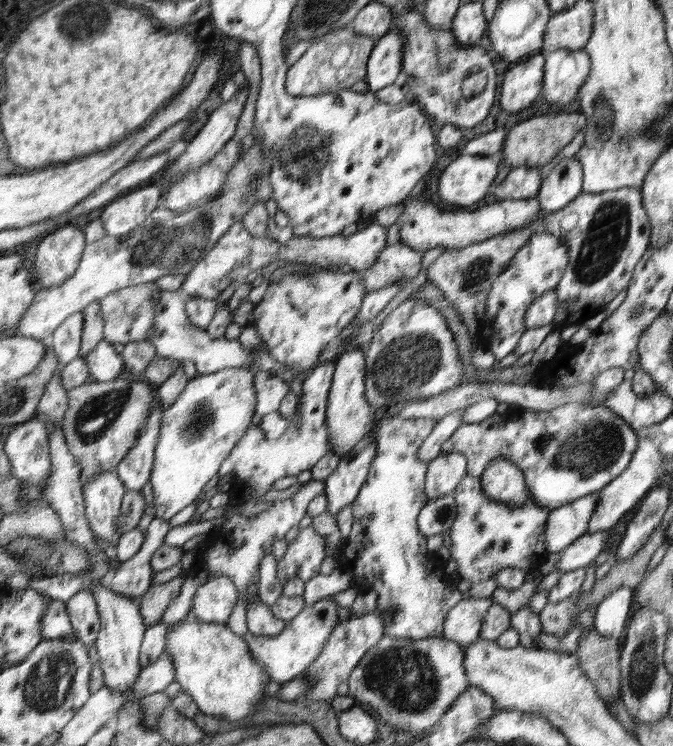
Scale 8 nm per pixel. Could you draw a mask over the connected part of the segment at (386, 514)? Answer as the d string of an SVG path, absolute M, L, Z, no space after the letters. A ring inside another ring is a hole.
M392 417L380 421L380 424L377 426L378 428L374 428L376 429L376 431L373 431L376 440L376 457L372 460L372 464L370 465L370 471L368 472L366 483L364 484L364 486L362 486L358 497L351 502L354 521L351 528L351 533L348 537L345 538L346 542L344 543L344 545L347 547L346 557L348 557L350 559L350 562L352 562L352 568L347 568L345 566L342 566L341 568L344 571L350 570L352 583L358 584L354 585L358 593L362 593L365 590L371 589L374 590L376 594L378 594L376 611L378 611L383 618L383 623L386 627L386 636L388 637L408 637L416 640L428 638L430 636L443 638L446 615L453 606L456 606L456 604L458 604L458 602L462 600L462 593L460 593L458 589L451 589L450 585L448 585L446 593L444 594L444 582L440 582L440 580L436 580L436 578L428 578L429 570L427 564L429 562L428 557L430 553L427 549L427 536L423 535L419 531L419 514L420 512L422 512L423 506L426 505L427 501L429 500L427 498L426 492L426 475L428 463L420 461L419 450L422 448L427 438L431 435L432 430L435 429L435 426L438 424L438 422L439 420L432 418L418 418L406 420L400 417ZM360 576L364 576L364 578L366 578L366 585L361 585L361 581L357 579Z

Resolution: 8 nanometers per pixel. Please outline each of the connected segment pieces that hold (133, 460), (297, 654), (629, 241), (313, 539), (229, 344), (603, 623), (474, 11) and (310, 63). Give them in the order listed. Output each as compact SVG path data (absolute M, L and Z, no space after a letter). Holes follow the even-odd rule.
M157 399L152 403L152 410L140 430L136 444L130 448L116 469L127 491L140 492L140 488L148 482L148 478L151 478L154 448L157 448L158 432L162 432L162 421L163 411L160 408L160 400Z
M332 599L318 601L306 605L292 620L286 622L286 628L276 636L255 635L248 631L243 637L251 653L267 671L271 680L279 683L288 682L295 676L305 673L323 652L328 637L341 621L336 608L338 605Z
M626 186L598 194L580 193L561 210L548 214L541 230L555 235L570 249L567 268L554 290L558 294L559 306L552 325L554 329L562 330L584 324L596 312L605 309L618 292L626 290L633 280L635 266L650 249L652 226L644 207L642 190ZM571 213L578 215L577 225L570 231L561 232L560 222Z
M312 525L303 528L296 534L294 542L288 546L284 558L276 563L275 576L282 587L289 580L300 578L308 582L314 578L324 561L326 538L316 534Z
M160 289L156 300L159 302L159 312L155 316L155 328L152 329L149 341L155 346L158 356L189 360L194 362L197 375L213 373L223 368L247 367L251 364L253 354L244 348L240 341L228 340L226 337L212 338L204 329L195 327L187 317L185 310L185 296L178 289L176 291L162 291Z
M624 586L599 602L595 615L589 619L593 628L604 636L618 638L628 620L632 591L632 588Z
M468 2L459 7L451 24L456 34L455 42L461 48L470 48L486 32L486 19L482 12L482 2Z
M352 28L336 29L328 36L312 41L310 47L290 67L286 77L286 91L296 97L317 96L335 90L349 89L366 75L366 62L378 37L358 34Z

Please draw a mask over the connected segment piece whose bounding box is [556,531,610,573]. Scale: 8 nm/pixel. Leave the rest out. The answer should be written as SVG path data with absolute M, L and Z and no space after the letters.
M609 531L592 534L586 532L578 541L562 551L560 560L556 564L556 570L565 573L580 567L587 567L590 563L596 561L602 551L608 549L609 542Z

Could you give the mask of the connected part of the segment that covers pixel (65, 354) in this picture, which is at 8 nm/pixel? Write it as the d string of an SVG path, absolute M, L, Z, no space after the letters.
M84 311L72 314L52 335L50 340L52 347L65 365L69 365L81 357L86 324L87 315L84 314Z

